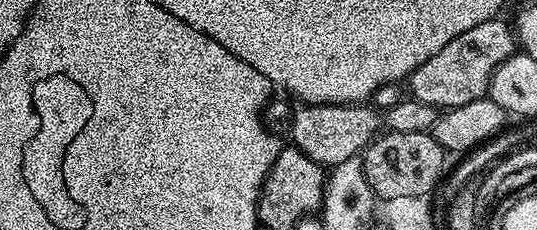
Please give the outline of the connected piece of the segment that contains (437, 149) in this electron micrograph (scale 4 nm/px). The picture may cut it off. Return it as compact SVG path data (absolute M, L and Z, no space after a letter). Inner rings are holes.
M427 131L384 132L369 143L361 155L367 182L380 200L432 194L444 176L445 159L446 152Z

